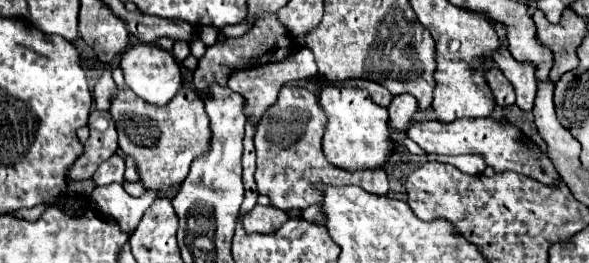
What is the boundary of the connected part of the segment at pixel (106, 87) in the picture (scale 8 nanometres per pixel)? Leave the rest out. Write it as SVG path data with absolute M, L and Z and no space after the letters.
M103 71L93 90L97 109L101 111L108 111L111 105L110 99L116 91L117 86L112 78L111 72L108 74Z

